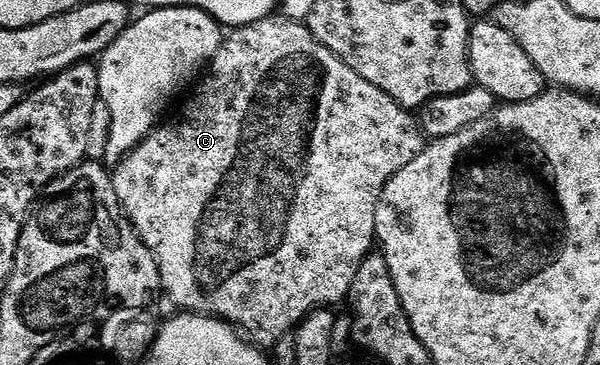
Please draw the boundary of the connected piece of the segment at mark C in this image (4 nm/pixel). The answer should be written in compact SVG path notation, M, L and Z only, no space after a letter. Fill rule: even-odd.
M286 17L262 19L253 25L234 28L224 38L223 44L219 46L219 52L212 57L205 74L194 84L193 90L195 92L184 101L183 108L179 111L179 116L172 123L167 123L168 121L160 122L159 126L154 131L150 131L121 162L114 164L111 176L113 189L117 189L119 203L127 214L127 219L135 226L139 239L155 254L165 295L168 295L179 306L179 309L182 309L184 312L210 315L213 319L221 319L223 322L231 324L232 327L242 332L254 346L260 349L271 349L274 348L275 344L281 342L282 339L288 338L295 328L298 327L299 322L310 311L334 308L336 306L334 303L339 303L342 299L344 302L350 296L351 286L357 277L357 269L361 269L361 265L366 261L368 255L372 254L373 248L377 243L375 237L375 218L377 217L379 198L382 197L385 185L391 178L401 169L405 169L405 165L409 165L409 161L413 161L413 157L417 157L423 152L425 146L423 129L419 125L418 118L408 108L397 105L397 101L393 101L393 97L389 97L381 89L377 89L377 85L369 85L369 81L365 81L365 77L361 77L361 73L349 69L349 65L345 65L345 61L341 61L341 57L337 57L332 51L325 49L325 45L321 45L321 41L317 41L317 37L313 37L313 33L307 28L306 22Z

